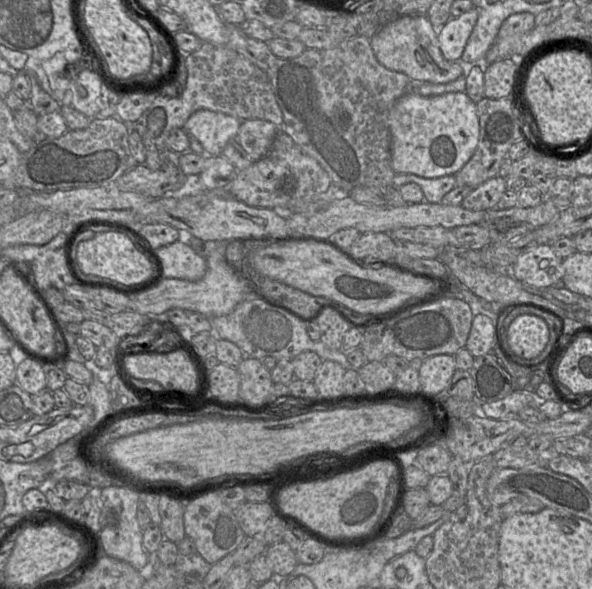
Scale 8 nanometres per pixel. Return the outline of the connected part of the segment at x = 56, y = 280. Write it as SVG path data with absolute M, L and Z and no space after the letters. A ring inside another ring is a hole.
M62 249L46 251L33 262L32 274L37 286L44 290L54 287L63 290L74 283L79 283L78 276L72 266L72 253Z

